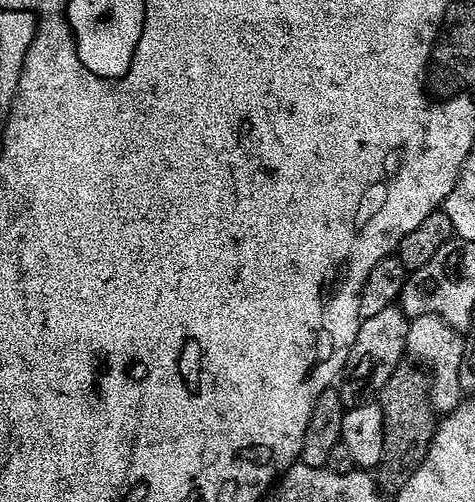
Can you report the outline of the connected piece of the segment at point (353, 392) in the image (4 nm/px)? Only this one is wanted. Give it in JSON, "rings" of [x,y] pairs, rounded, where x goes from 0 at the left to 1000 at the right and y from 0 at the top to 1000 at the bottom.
{"rings":[[[834,606],[806,612],[792,627],[760,633],[760,649],[747,667],[747,683],[739,683],[735,705],[726,717],[726,733],[714,751],[718,805],[762,807],[768,799],[792,793],[800,785],[806,763],[823,755],[823,739],[846,725],[857,697],[853,677],[861,657],[863,633]]]}

